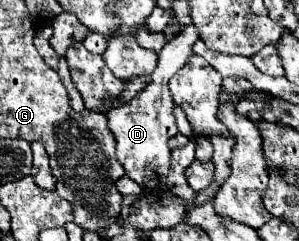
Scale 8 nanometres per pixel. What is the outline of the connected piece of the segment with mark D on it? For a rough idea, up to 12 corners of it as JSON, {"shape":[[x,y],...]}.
{"shape":[[186,25],[158,53],[148,85],[106,113],[116,159],[164,191],[178,133],[168,81],[198,41]]}

